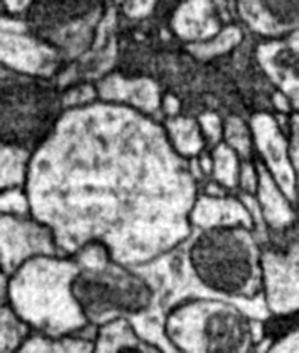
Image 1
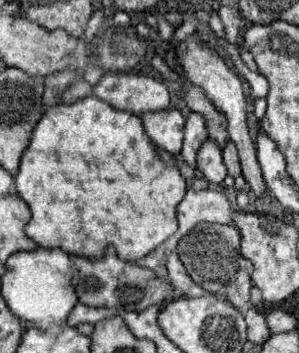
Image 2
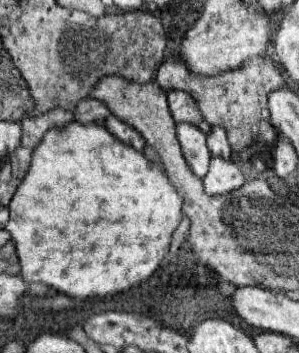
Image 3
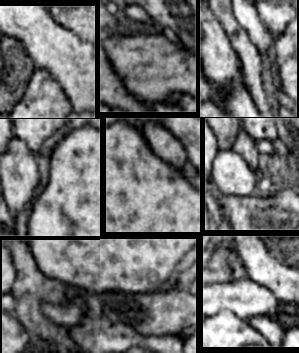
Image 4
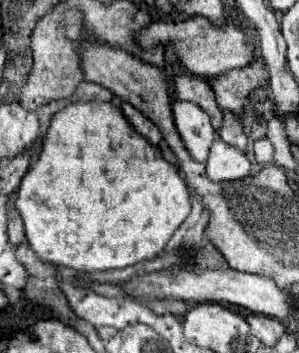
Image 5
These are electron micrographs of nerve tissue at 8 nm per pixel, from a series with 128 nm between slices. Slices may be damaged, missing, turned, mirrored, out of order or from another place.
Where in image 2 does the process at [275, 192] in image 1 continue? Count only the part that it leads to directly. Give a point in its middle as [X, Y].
[206, 70]

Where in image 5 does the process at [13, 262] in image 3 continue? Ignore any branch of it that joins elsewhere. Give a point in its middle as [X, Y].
[15, 227]

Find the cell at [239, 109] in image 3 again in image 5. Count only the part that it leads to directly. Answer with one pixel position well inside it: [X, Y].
[231, 89]

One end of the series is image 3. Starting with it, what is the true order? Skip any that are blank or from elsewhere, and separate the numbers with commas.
3, 5, 4, 2, 1

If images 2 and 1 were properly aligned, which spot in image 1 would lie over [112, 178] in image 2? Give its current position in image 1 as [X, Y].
[122, 186]

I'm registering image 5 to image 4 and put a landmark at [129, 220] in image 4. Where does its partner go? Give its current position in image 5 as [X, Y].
[117, 199]

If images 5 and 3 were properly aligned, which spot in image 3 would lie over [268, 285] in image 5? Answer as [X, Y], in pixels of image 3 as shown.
[265, 296]

